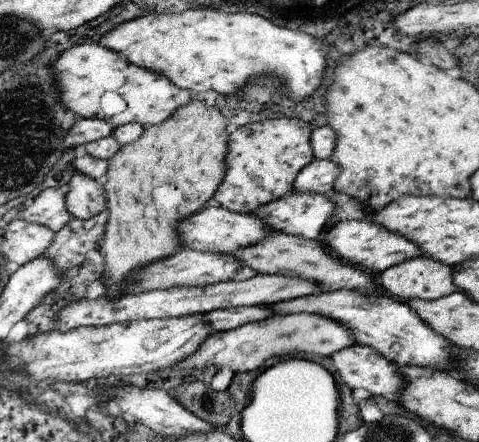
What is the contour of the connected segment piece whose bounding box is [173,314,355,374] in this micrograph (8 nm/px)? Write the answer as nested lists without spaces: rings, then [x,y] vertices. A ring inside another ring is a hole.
[[[293,314],[293,316],[269,316],[261,322],[243,324],[235,330],[225,332],[211,332],[209,338],[193,352],[191,356],[179,360],[173,368],[187,370],[203,370],[207,366],[215,368],[229,368],[235,374],[237,372],[251,372],[259,368],[261,362],[265,362],[271,356],[287,356],[287,354],[317,354],[317,356],[331,356],[343,348],[351,348],[355,344],[355,338],[351,332],[329,318],[317,316],[317,314]]]

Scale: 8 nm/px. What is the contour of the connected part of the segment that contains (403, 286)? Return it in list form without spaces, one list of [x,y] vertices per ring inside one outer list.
[[[427,256],[391,266],[379,276],[383,290],[399,300],[437,300],[455,292],[451,268]]]

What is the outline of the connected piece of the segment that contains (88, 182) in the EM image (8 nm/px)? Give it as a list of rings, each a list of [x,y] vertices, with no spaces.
[[[73,174],[69,180],[69,192],[65,196],[65,208],[75,220],[93,220],[107,210],[105,188],[99,186],[93,178],[83,174]]]

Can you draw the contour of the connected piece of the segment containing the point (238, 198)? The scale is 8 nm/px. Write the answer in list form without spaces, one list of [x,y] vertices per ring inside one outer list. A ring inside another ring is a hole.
[[[301,118],[261,120],[255,124],[239,126],[229,134],[229,150],[225,156],[225,178],[213,194],[213,200],[237,214],[251,216],[257,208],[281,200],[293,192],[297,174],[313,162],[311,126]]]

